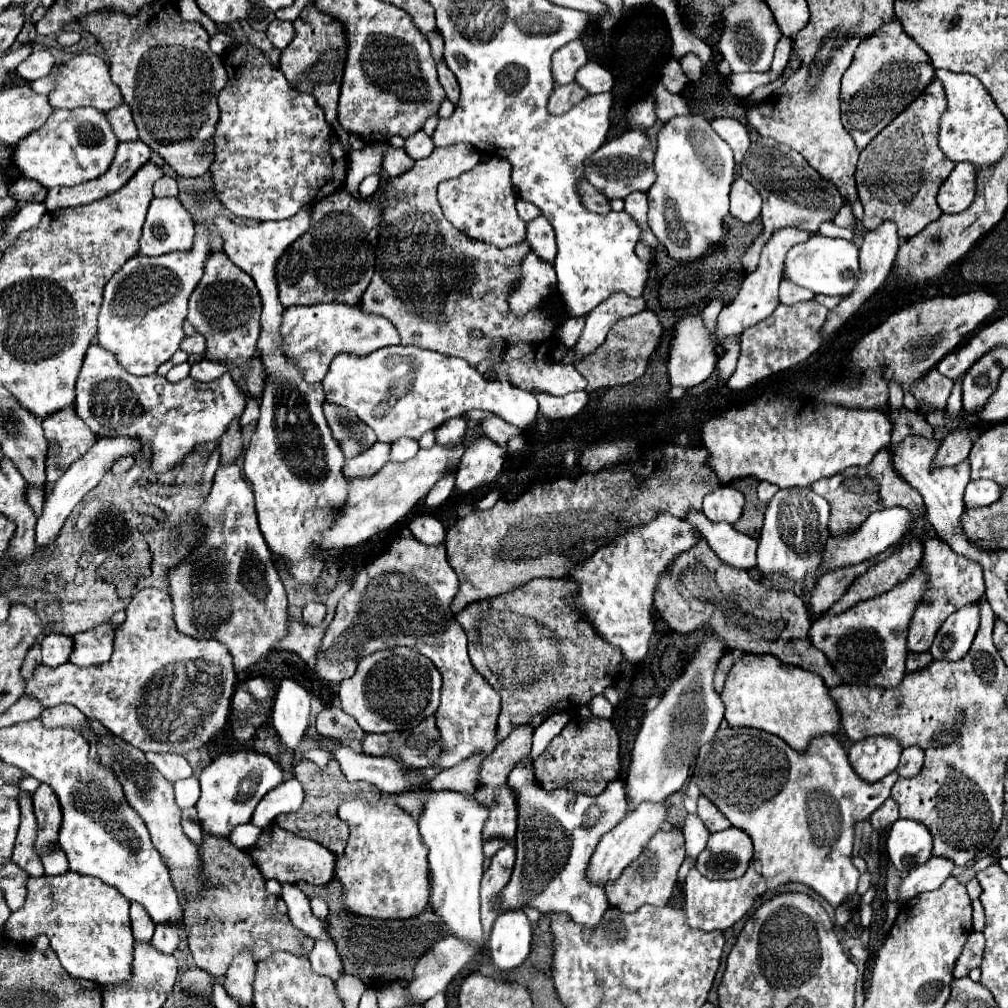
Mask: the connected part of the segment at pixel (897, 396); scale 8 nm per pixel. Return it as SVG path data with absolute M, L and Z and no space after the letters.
M891 385L889 389L891 389L889 391L889 405L891 405L891 409L901 411L903 409L903 391L899 389L899 385Z

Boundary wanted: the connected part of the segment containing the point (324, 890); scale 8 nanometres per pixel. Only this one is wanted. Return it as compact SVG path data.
M331 881L323 887L309 885L309 883L299 883L299 889L309 897L323 897L329 905L329 935L337 943L337 951L341 955L345 973L359 977L367 987L375 987L381 981L395 981L399 977L411 979L413 967L419 961L419 957L433 947L439 939L447 937L449 931L445 923L433 913L433 909L425 911L423 915L415 919L407 919L405 925L403 921L383 921L383 919L365 919L365 917L355 917L343 907L343 895L341 895L341 885L337 881Z

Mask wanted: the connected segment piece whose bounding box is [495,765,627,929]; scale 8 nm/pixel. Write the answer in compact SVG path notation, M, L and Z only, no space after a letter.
M523 765L509 775L509 785L517 795L519 827L517 827L517 861L511 881L495 897L499 911L533 907L539 913L569 913L579 925L595 929L611 907L603 887L587 883L587 865L599 839L611 831L627 813L623 781L615 779L597 795L581 795L565 789L545 791L533 781L533 773Z

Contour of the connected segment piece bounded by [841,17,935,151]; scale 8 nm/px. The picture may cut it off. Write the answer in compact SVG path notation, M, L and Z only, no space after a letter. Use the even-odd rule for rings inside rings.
M897 17L875 31L875 35L863 39L841 81L841 121L859 151L865 149L895 115L905 111L929 87L933 77L935 69L929 55L903 31Z

